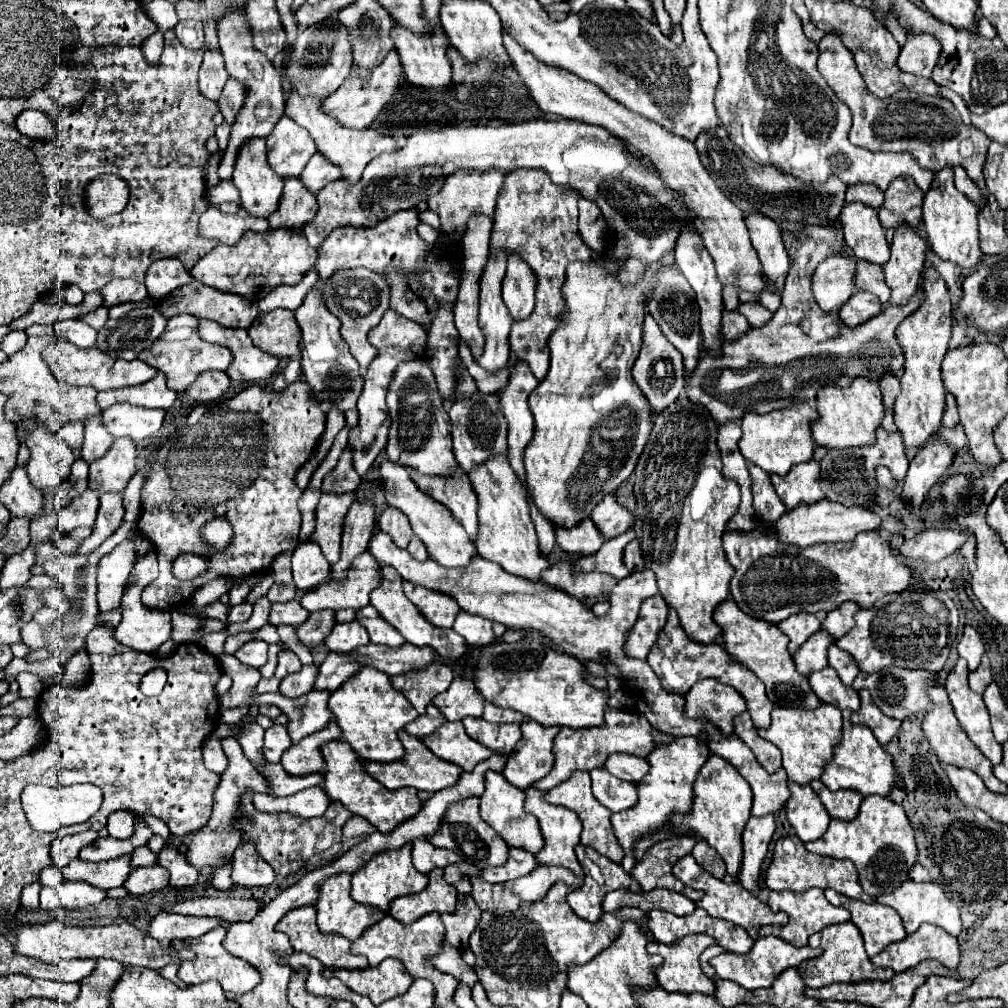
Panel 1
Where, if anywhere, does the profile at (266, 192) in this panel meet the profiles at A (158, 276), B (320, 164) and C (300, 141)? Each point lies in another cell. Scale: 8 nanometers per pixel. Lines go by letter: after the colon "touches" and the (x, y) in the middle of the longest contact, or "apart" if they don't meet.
A: apart
B: apart
C: touches (270, 163)

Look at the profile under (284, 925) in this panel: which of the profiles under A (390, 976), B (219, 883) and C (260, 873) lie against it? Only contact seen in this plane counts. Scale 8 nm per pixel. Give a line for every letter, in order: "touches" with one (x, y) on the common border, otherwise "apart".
A: touches (349, 969)
B: apart
C: apart

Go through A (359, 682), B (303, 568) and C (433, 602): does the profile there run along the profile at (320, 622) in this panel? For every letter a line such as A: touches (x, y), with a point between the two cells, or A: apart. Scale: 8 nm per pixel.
A: apart
B: apart
C: apart

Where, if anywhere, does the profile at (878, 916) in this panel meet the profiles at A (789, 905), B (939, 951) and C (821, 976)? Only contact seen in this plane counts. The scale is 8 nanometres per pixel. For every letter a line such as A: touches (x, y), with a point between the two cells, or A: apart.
A: touches (836, 905)
B: touches (888, 945)
C: touches (862, 938)

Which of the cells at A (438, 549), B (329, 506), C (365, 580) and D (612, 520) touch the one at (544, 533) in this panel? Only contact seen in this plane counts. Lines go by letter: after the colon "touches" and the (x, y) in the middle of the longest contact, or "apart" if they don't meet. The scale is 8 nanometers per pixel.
A: apart
B: apart
C: apart
D: apart

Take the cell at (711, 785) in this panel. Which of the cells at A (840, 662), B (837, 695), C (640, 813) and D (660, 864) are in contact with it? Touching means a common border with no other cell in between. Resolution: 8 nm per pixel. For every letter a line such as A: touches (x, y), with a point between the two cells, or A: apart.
A: apart
B: apart
C: touches (673, 812)
D: touches (666, 839)

